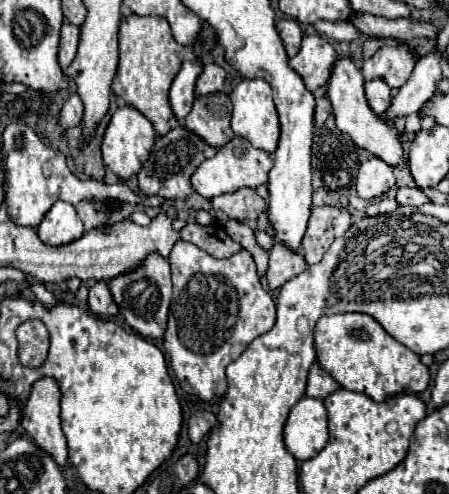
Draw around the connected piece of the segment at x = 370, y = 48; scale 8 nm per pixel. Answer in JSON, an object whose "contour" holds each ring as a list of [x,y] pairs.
{"contour":[[[368,39],[368,41],[364,41],[364,47],[362,47],[364,59],[372,57],[372,55],[374,55],[380,47],[384,47],[384,45],[390,45],[390,41],[388,41],[388,39]]]}

